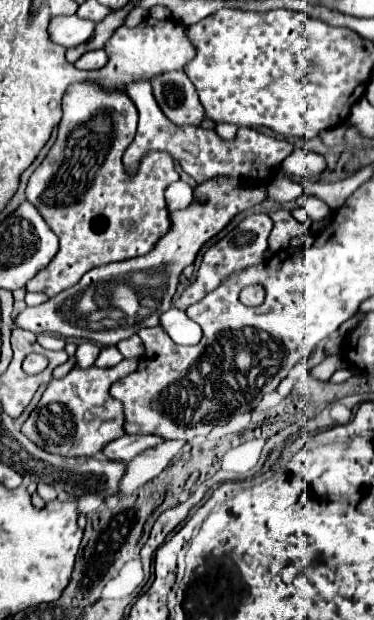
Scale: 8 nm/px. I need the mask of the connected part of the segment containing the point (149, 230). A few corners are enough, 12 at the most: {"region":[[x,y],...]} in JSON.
{"region":[[65,92],[27,200],[59,252],[27,282],[49,298],[169,230],[167,152],[135,178],[137,108]]}

